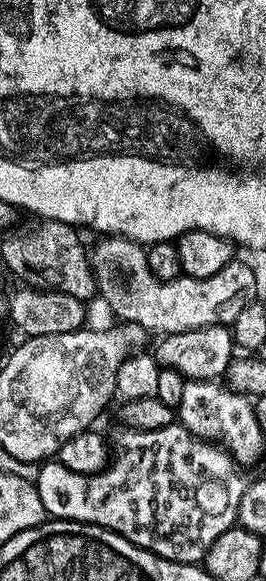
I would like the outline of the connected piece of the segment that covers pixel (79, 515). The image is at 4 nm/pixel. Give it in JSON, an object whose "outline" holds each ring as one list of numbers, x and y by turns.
{"outline":[[178,422,165,429,123,429,120,432,115,443,113,439,113,458,105,470,95,475,73,473,57,461,44,462,33,481,41,493,41,505,45,505,51,519,92,523,125,537,125,541,151,551,157,557,165,557,174,563,202,564,209,545,213,545,221,533,236,526,241,497,249,482,248,476,243,476,244,468,224,447,210,439,197,437]]}

